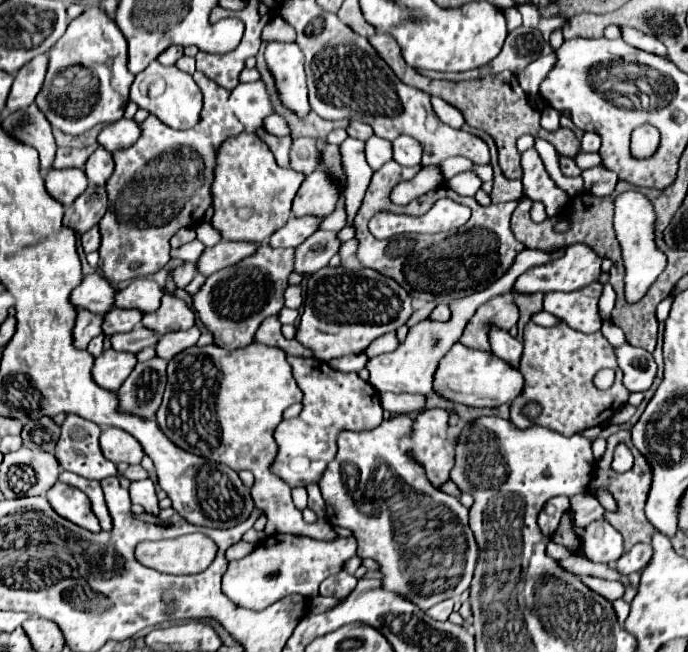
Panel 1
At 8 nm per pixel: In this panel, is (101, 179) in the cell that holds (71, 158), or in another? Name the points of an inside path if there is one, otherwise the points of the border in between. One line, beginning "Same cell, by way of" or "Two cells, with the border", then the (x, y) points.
Two cells, with the border (84, 169), (84, 166), (87, 164), (87, 161), (89, 160), (89, 157), (98, 149), (98, 146)

